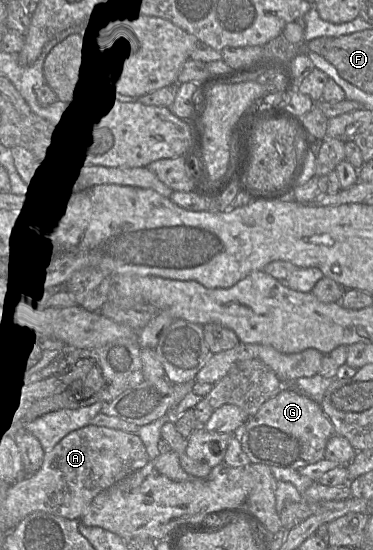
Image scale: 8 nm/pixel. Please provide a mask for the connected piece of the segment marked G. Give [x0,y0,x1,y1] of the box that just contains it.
[232,387,336,469]

